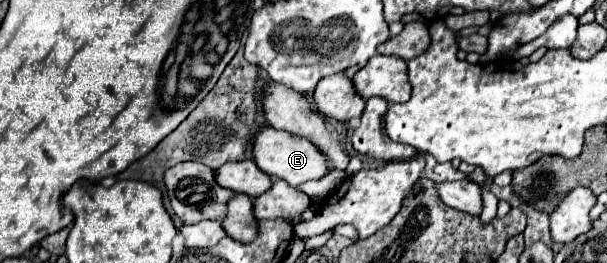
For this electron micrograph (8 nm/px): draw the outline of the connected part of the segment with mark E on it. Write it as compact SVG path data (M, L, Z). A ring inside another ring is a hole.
M264 127L258 131L258 135L254 139L254 159L256 159L256 165L264 173L268 173L270 177L284 179L292 187L298 187L304 181L322 179L324 175L334 171L334 165L328 161L328 157L316 145L312 145L308 139L290 135L286 131L276 131L274 127Z

